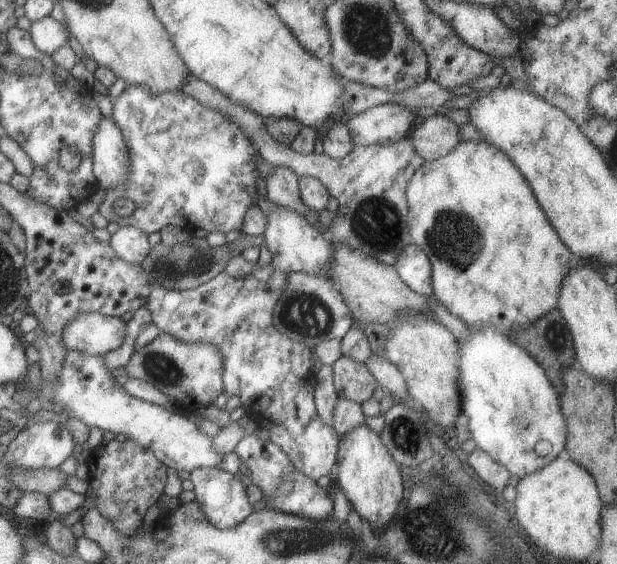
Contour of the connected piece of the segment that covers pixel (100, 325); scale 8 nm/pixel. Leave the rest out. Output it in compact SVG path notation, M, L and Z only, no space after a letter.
M97 312L80 313L73 321L65 324L61 342L66 349L103 356L108 351L116 350L123 343L126 334L125 324L120 317L104 316Z

